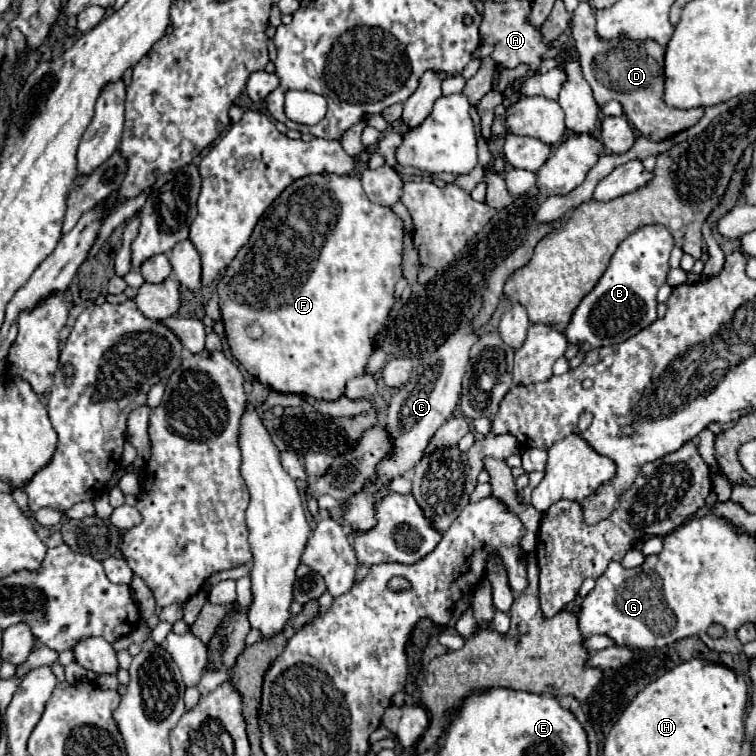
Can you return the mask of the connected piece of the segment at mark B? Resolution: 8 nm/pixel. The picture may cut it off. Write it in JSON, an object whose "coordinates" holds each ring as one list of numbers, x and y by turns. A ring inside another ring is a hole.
{"coordinates":[[659,225,641,227,631,237,627,237,617,247,595,289,575,309,575,315,569,323,571,329,567,329,569,343,605,347,621,343,649,327,657,319,657,289,659,283,665,283,673,245,671,233]]}

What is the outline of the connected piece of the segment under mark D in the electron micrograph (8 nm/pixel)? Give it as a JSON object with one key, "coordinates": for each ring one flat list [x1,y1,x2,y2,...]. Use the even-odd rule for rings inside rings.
{"coordinates":[[579,3,579,7,573,13,573,39,575,47,579,53,579,63,583,77,593,89,595,101,603,107,607,101,615,99,619,101,625,109,627,121,645,137,651,141,663,141,669,139,691,125,695,125,705,109,695,107,689,111,669,107,663,99,665,93,665,73,663,73,663,57,665,57,665,47,659,45,657,41,633,41,633,39,601,39,595,31,595,17,589,7,589,3]]}

